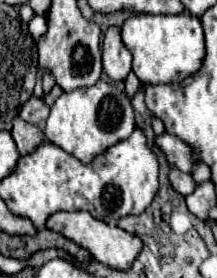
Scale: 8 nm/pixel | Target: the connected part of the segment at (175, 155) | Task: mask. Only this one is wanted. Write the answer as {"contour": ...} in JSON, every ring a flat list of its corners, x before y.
{"contour":[[160,134,154,138,154,144,166,154,168,164,176,166,182,172,190,172,194,168,194,158,192,158,192,148,184,144,180,138,172,134]]}

